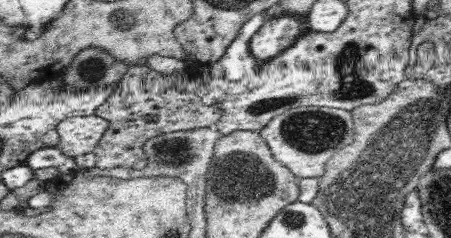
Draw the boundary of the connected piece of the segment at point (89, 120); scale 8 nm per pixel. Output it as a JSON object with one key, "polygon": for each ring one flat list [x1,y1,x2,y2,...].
{"polygon":[[94,114,65,118,56,126,60,135,60,144,56,148,74,158,93,152,107,128,108,121]]}

